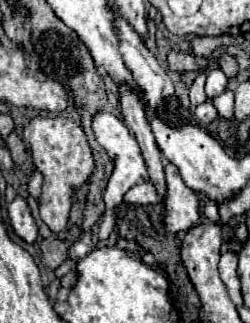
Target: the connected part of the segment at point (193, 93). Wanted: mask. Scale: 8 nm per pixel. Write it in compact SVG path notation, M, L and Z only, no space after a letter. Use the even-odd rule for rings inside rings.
M199 73L197 79L195 79L195 81L191 83L191 87L189 87L191 107L195 107L195 105L207 101L207 95L205 95L205 91L203 91L203 85L205 85L205 73Z

